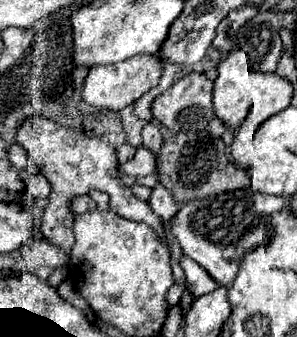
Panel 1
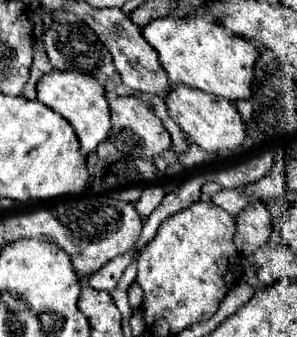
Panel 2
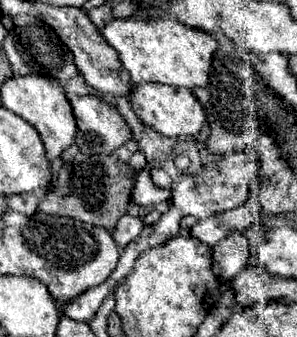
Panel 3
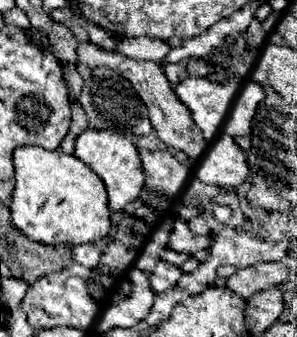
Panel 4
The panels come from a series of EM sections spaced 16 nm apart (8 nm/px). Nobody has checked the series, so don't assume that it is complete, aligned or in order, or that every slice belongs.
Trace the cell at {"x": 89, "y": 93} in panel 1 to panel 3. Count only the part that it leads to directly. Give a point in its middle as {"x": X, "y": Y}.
{"x": 174, "y": 111}

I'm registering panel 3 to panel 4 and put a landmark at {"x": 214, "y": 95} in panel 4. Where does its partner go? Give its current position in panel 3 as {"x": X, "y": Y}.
{"x": 139, "y": 34}

